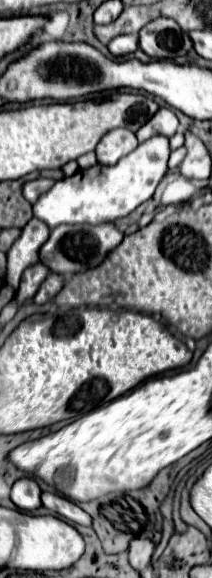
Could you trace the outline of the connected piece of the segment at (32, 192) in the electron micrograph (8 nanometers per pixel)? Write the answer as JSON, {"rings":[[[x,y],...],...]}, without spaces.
{"rings":[[[34,179],[34,181],[28,181],[24,185],[24,197],[34,203],[42,193],[46,193],[56,181],[54,179]]]}

